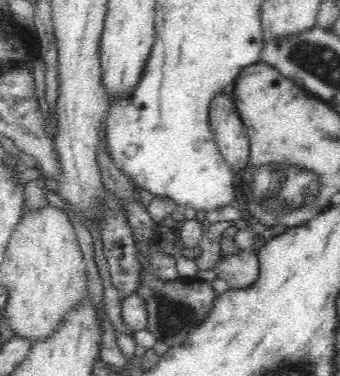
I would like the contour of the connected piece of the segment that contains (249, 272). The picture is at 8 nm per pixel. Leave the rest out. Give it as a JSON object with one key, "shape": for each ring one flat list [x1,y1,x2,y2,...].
{"shape":[[241,249,230,256,221,256,214,270,231,289,244,289,255,284,261,272,256,251]]}

